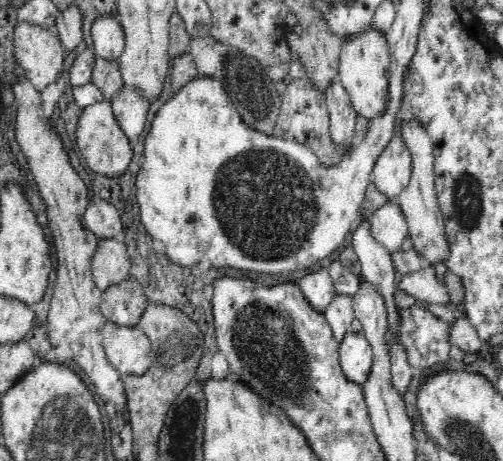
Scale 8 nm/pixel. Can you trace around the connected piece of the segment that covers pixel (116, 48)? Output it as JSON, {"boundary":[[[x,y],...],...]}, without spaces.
{"boundary":[[[116,16],[97,18],[91,26],[91,37],[96,56],[117,60],[125,48],[123,28]]]}

